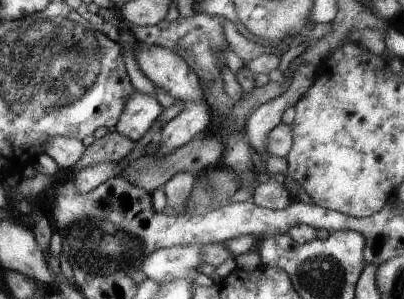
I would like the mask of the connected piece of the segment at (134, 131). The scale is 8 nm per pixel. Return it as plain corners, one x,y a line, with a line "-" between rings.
136,90
129,98
127,108
120,114
115,130
137,142
153,126
163,109
155,96

